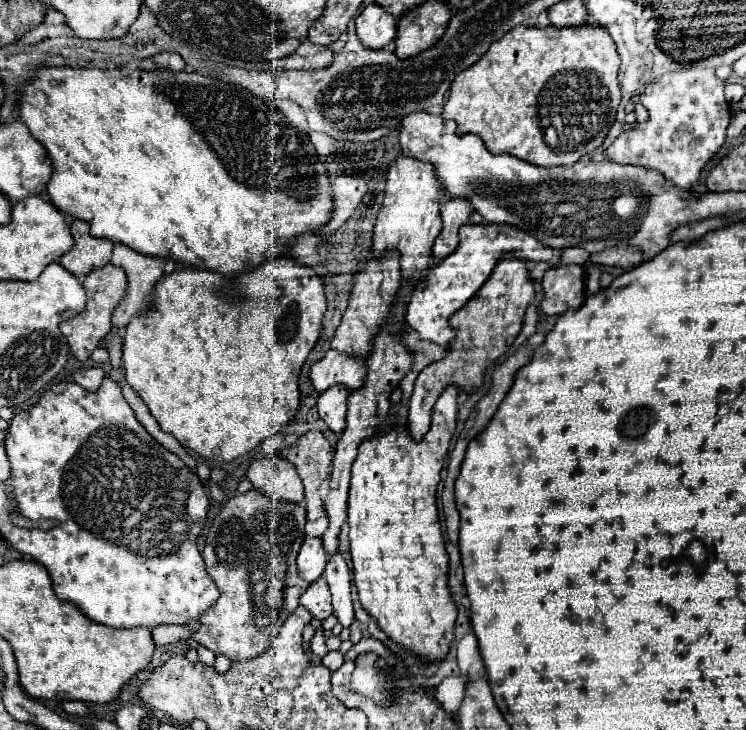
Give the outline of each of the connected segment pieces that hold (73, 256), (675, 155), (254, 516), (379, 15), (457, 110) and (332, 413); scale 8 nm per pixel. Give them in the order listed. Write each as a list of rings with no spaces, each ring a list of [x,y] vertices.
[[[80,219],[72,221],[70,231],[74,237],[74,247],[62,257],[64,269],[68,269],[78,279],[82,279],[94,269],[100,269],[106,263],[110,263],[110,255],[114,249],[114,243],[110,239],[92,237],[90,225]]]
[[[688,69],[662,75],[660,81],[650,83],[640,95],[650,119],[638,123],[636,129],[624,131],[606,149],[608,159],[658,169],[674,185],[692,189],[704,165],[726,141],[730,103],[724,97],[724,85],[726,83],[714,75],[714,69]]]
[[[256,489],[232,497],[222,507],[222,511],[218,513],[218,517],[210,527],[206,547],[202,551],[206,571],[220,591],[218,601],[200,617],[202,625],[194,633],[194,639],[202,647],[208,647],[214,653],[222,653],[230,661],[246,661],[250,657],[256,657],[256,653],[260,651],[264,653],[264,649],[272,645],[272,637],[276,637],[280,625],[288,619],[292,609],[300,605],[298,599],[310,585],[296,573],[296,555],[304,541],[304,525],[306,525],[306,511],[302,505],[272,501],[264,493],[258,493]]]
[[[368,5],[356,17],[356,35],[366,49],[386,49],[396,37],[396,19],[380,5]]]
[[[586,25],[586,27],[564,27],[564,29],[558,29],[558,27],[546,27],[546,29],[538,29],[538,27],[514,27],[512,31],[508,31],[500,41],[492,43],[488,53],[478,61],[474,63],[472,67],[468,67],[466,71],[462,71],[452,87],[450,87],[450,97],[444,105],[444,117],[448,119],[454,119],[458,123],[458,133],[460,135],[466,135],[466,133],[474,133],[478,137],[482,137],[484,145],[488,147],[488,151],[492,153],[508,153],[508,155],[514,155],[522,161],[528,161],[532,165],[538,165],[538,167],[554,167],[554,165],[572,165],[576,161],[580,161],[584,155],[592,153],[594,149],[598,149],[608,131],[610,131],[610,125],[614,123],[616,119],[616,111],[618,111],[618,105],[620,105],[620,99],[622,99],[622,93],[620,93],[620,87],[618,87],[618,67],[620,67],[620,57],[616,53],[616,45],[612,41],[612,37],[608,35],[608,31],[604,27],[594,27],[594,25]]]
[[[344,387],[328,389],[318,397],[318,415],[336,435],[340,435],[346,425],[346,399],[348,391]]]

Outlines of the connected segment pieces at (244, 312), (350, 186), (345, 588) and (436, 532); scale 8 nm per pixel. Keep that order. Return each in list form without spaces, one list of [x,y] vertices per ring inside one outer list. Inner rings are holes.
[[[278,259],[268,261],[260,267],[256,267],[250,273],[240,273],[238,281],[234,283],[234,291],[230,291],[230,283],[226,283],[226,277],[214,271],[206,269],[178,269],[170,275],[164,275],[164,279],[156,285],[154,289],[154,301],[152,301],[152,311],[136,315],[132,323],[126,327],[124,335],[124,347],[122,347],[122,361],[124,361],[124,377],[126,383],[136,391],[136,395],[146,403],[148,411],[152,417],[158,421],[160,429],[164,433],[174,435],[184,447],[196,451],[198,455],[216,461],[216,463],[228,463],[248,451],[252,451],[258,443],[262,443],[268,437],[274,437],[282,431],[284,425],[288,425],[296,413],[298,413],[301,401],[299,391],[298,375],[304,365],[304,361],[310,357],[318,337],[320,337],[320,327],[322,327],[322,317],[326,313],[326,295],[324,295],[324,285],[314,267],[300,267],[296,263],[278,263]],[[274,279],[274,283],[282,289],[280,299],[268,299],[268,283]]]
[[[336,177],[332,179],[332,189],[334,189],[334,211],[332,211],[332,219],[326,227],[320,229],[320,233],[332,233],[332,229],[336,231],[338,227],[342,227],[356,211],[356,207],[360,205],[360,201],[364,199],[366,191],[368,191],[368,183],[362,177]]]
[[[334,555],[324,571],[324,579],[328,581],[328,587],[332,591],[332,605],[334,605],[334,617],[342,627],[350,627],[354,621],[354,609],[352,609],[352,579],[350,569],[342,555]]]
[[[448,387],[442,393],[432,413],[432,427],[422,441],[414,441],[408,429],[398,427],[390,433],[364,441],[352,465],[350,481],[348,537],[358,599],[366,613],[374,617],[378,627],[394,643],[408,649],[408,653],[414,653],[416,657],[424,657],[426,661],[442,661],[446,657],[454,641],[454,625],[458,617],[458,607],[448,587],[448,553],[436,509],[436,489],[440,483],[444,457],[456,431],[456,397],[458,391],[454,387]]]

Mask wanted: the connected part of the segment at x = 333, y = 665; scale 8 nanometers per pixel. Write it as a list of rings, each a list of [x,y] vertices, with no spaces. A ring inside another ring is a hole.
[[[328,651],[328,653],[326,653],[326,657],[322,659],[322,665],[324,665],[324,667],[328,667],[328,669],[334,673],[336,669],[340,669],[342,661],[344,661],[344,655],[342,655],[340,651]]]

